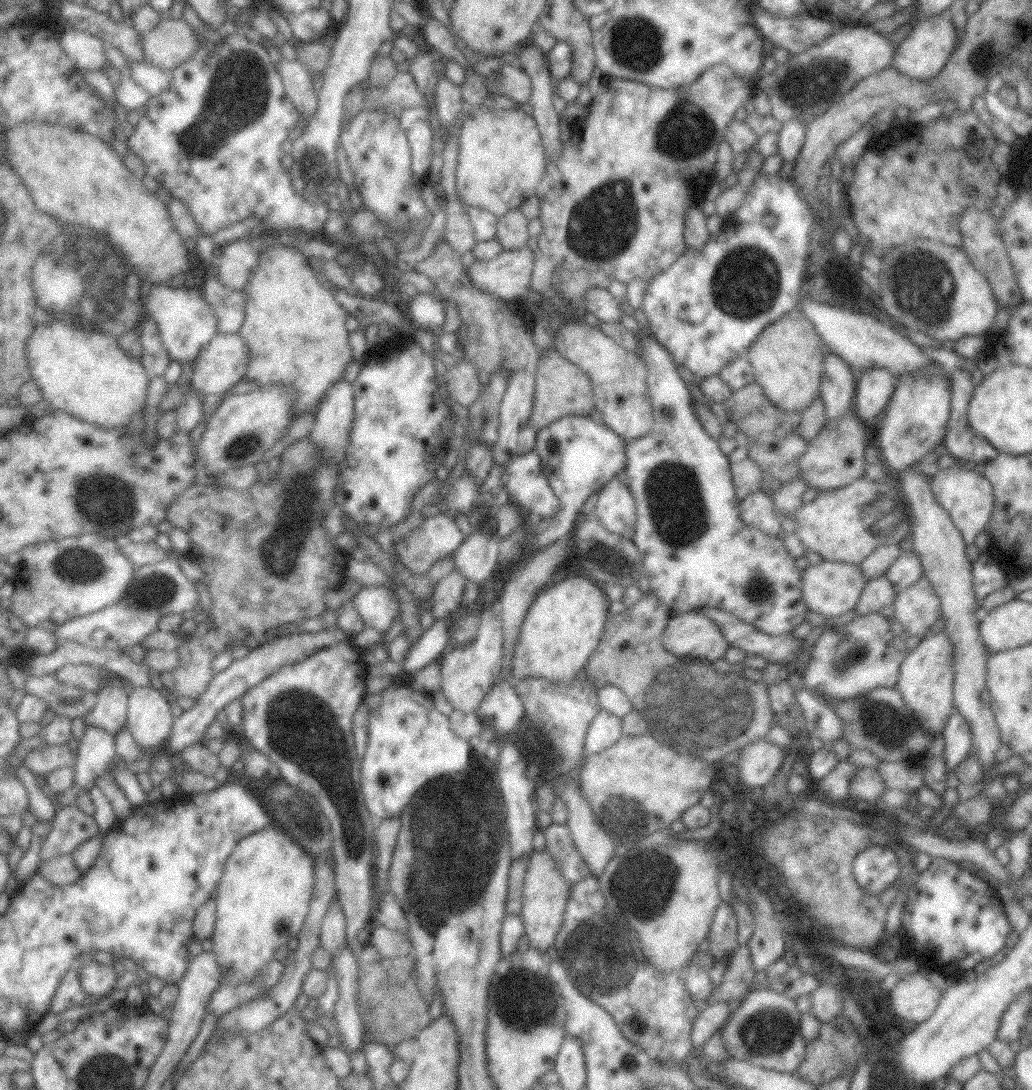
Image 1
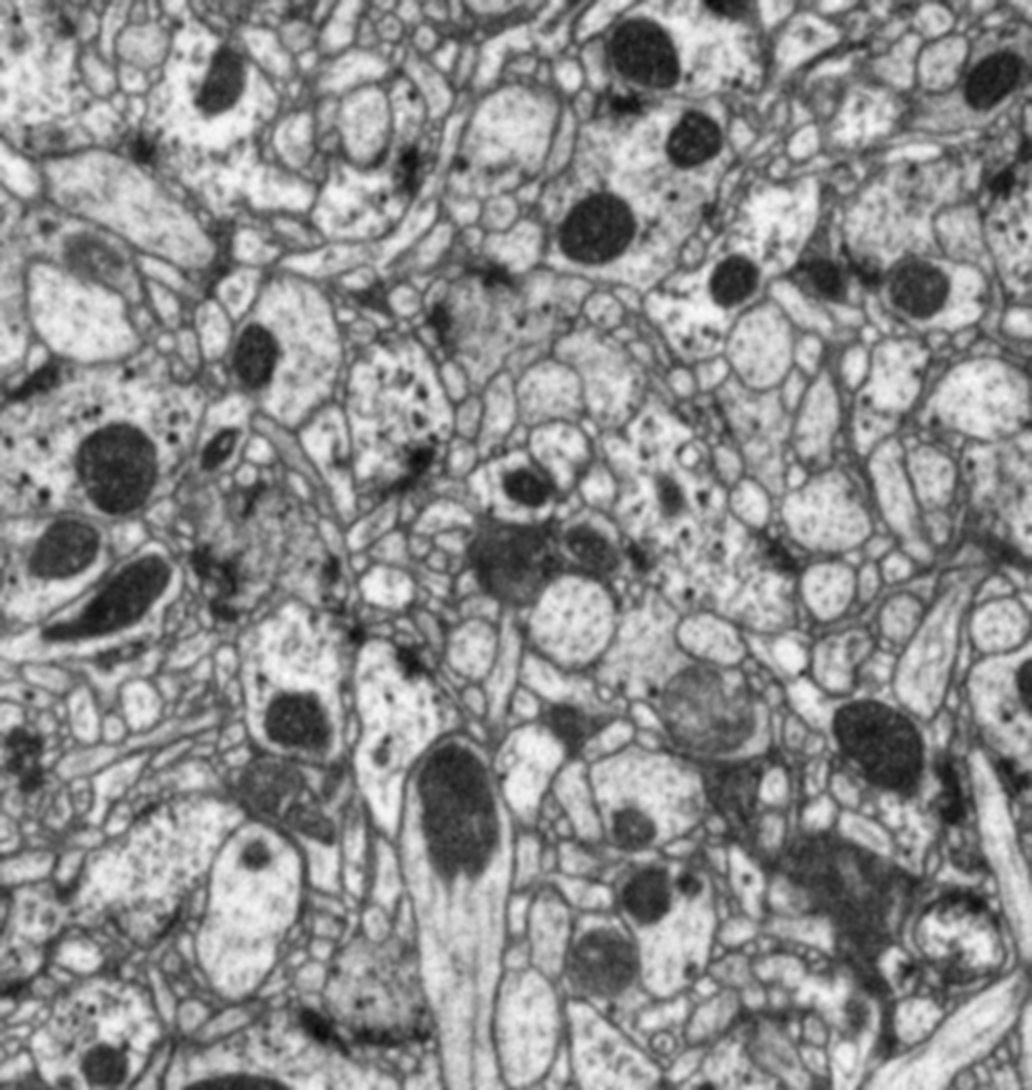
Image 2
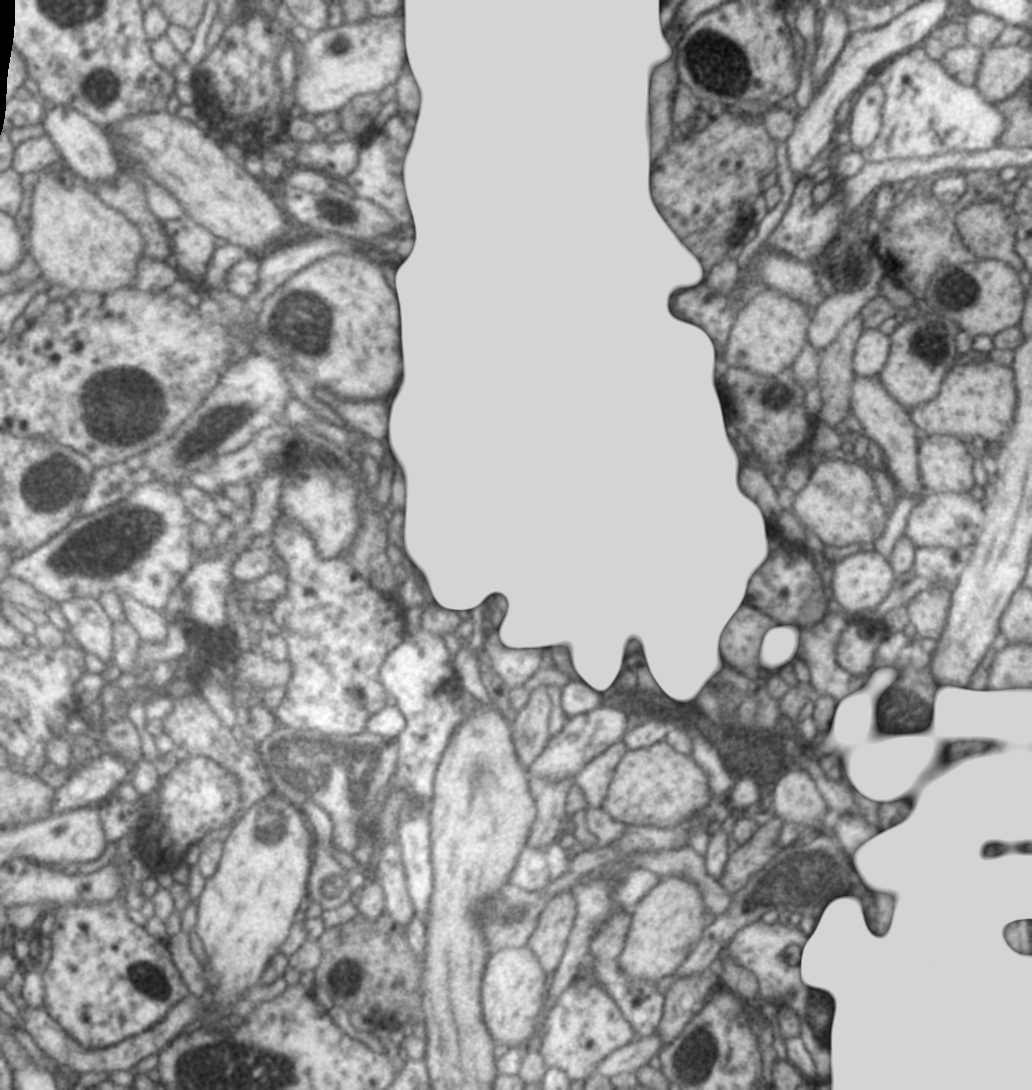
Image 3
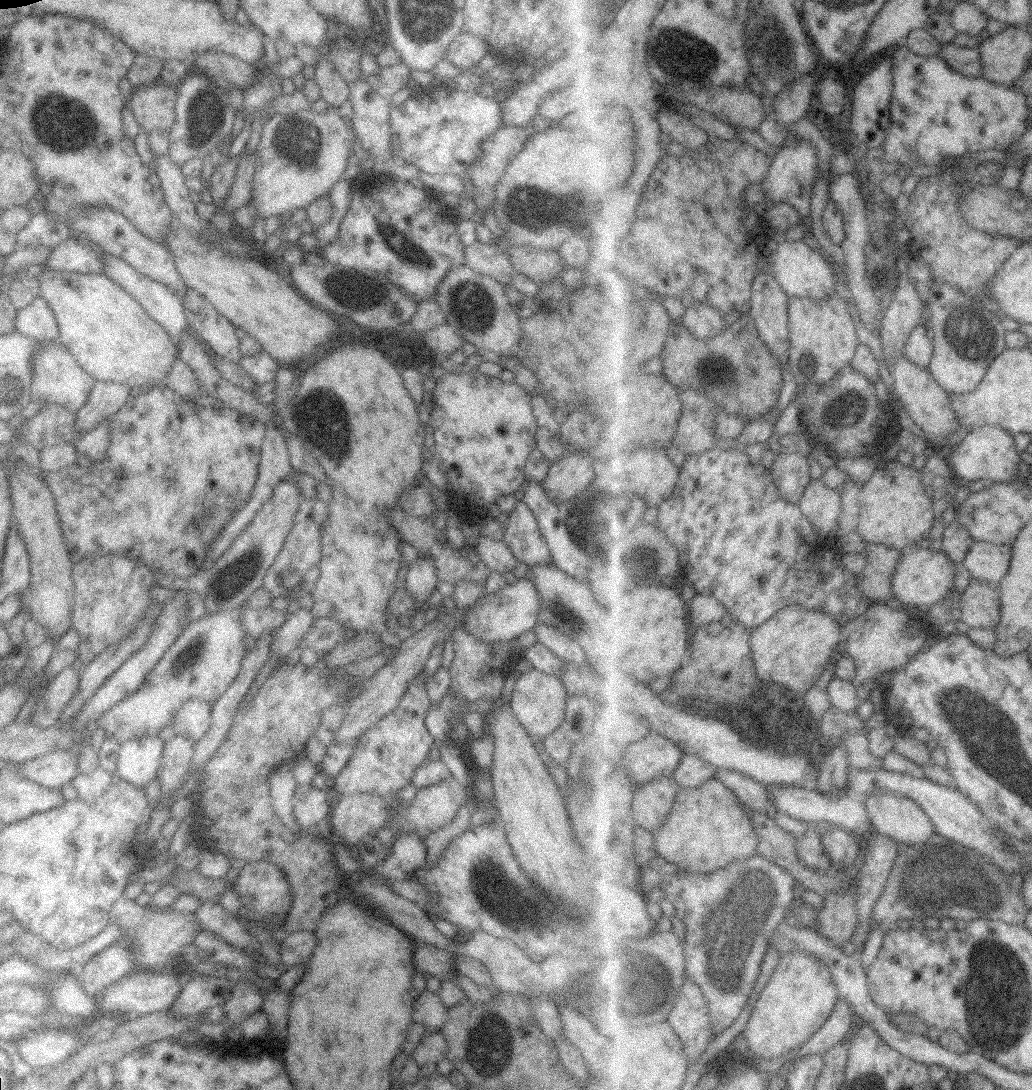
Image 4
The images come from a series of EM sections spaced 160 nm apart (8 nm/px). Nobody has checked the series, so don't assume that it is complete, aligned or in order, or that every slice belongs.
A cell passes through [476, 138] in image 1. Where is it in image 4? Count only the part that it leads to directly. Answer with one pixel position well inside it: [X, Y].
[564, 186]

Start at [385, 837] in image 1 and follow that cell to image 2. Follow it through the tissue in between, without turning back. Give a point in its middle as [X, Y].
[386, 888]

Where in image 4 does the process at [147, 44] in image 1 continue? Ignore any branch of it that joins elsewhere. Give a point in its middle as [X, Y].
[157, 109]

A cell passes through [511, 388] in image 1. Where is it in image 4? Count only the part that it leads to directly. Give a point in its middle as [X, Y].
[566, 478]

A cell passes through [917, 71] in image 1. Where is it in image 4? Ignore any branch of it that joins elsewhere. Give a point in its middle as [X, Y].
[1002, 57]

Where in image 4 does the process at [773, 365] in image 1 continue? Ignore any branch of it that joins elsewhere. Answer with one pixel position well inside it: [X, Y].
[822, 334]

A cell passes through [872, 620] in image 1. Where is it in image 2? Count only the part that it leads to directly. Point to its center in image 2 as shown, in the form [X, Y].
[835, 657]

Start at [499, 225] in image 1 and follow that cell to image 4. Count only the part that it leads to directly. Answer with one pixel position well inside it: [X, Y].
[536, 264]

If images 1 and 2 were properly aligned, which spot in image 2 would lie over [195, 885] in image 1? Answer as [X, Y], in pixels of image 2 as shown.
[193, 875]

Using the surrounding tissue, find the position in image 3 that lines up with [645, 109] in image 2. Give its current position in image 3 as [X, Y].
[710, 120]

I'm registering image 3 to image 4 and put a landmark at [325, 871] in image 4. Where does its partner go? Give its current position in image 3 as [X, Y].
[245, 786]

